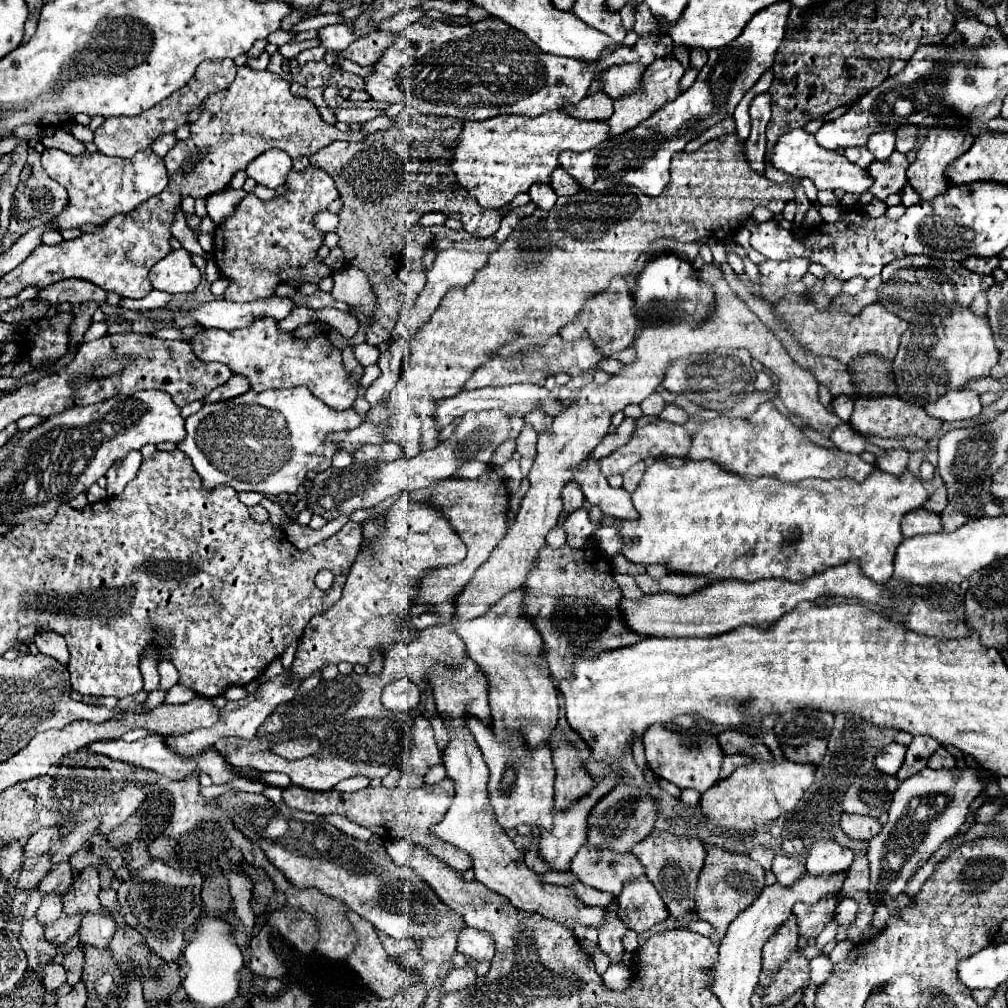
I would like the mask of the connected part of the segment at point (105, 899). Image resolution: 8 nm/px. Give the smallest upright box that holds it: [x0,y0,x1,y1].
[98,888,120,914]

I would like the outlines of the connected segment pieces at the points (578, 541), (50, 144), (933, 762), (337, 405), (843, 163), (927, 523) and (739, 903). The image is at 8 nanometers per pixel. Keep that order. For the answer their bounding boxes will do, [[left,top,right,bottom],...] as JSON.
[[562,508,598,548],[40,128,86,154],[928,748,956,770],[190,318,358,410],[770,130,872,194],[902,508,942,538],[696,846,764,942]]

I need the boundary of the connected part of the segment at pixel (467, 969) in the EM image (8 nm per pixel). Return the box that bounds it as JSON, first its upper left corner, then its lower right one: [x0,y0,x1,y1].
[444,964,476,993]

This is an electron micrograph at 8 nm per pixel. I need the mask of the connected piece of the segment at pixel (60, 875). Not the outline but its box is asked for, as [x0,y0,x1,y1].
[38,860,72,894]

